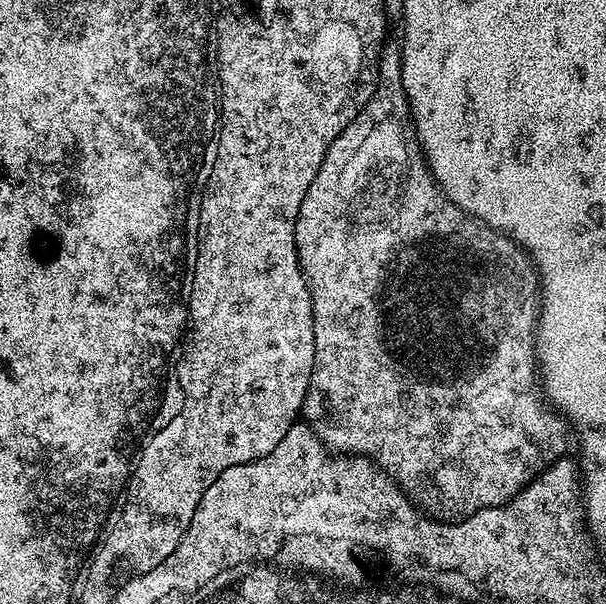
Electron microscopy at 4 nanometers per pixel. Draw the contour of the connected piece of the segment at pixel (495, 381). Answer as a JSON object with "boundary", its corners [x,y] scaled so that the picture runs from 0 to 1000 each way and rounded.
{"boundary":[[[635,66],[627,84],[627,139],[622,141],[617,157],[597,177],[597,184],[587,192],[573,210],[545,237],[538,250],[538,263],[531,263],[531,276],[525,276],[525,290],[518,293],[518,303],[512,303],[512,316],[498,329],[498,343],[492,349],[488,364],[488,421],[495,430],[495,444],[500,445],[503,459],[508,460],[508,480],[515,490],[515,513],[518,515],[518,614],[512,627],[512,641],[505,647],[502,675],[498,679],[500,695],[520,714],[525,727],[535,732],[543,743],[569,753],[599,753],[620,765],[629,776],[639,780],[650,791],[655,803],[673,818],[673,828],[688,843],[719,859],[764,859],[777,849],[787,849],[790,843],[804,843],[830,836],[845,828],[865,805],[883,796],[909,770],[924,762],[939,748],[937,717],[941,705],[916,677],[909,675],[888,636],[888,599],[884,594],[884,533],[891,528],[891,460],[878,427],[866,419],[851,401],[843,399],[823,379],[812,379],[797,373],[784,359],[774,359],[746,334],[731,313],[719,303],[719,291],[706,275],[706,265],[700,260],[700,250],[693,243],[693,232],[686,227],[686,209],[680,205],[680,180],[673,174],[673,159],[663,137],[663,111],[660,109],[660,91],[663,75],[658,66]]]}

